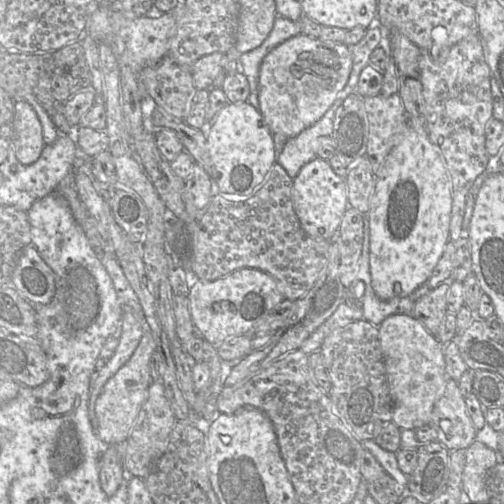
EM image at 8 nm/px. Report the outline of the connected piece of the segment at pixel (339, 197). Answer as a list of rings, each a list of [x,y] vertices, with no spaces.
[[[315,157],[293,180],[292,203],[302,229],[312,238],[334,240],[348,209],[346,179],[338,176],[327,160]]]

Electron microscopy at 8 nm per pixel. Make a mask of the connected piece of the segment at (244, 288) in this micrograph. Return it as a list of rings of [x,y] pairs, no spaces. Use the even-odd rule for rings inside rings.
[[[253,268],[236,270],[215,281],[198,280],[189,289],[192,323],[214,346],[231,337],[247,335],[283,300],[285,298],[280,293],[275,279]]]

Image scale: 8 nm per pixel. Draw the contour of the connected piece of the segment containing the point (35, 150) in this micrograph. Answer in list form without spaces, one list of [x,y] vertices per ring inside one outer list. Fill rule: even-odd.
[[[24,101],[14,104],[13,150],[23,165],[31,165],[40,157],[43,147],[42,126],[33,107]]]

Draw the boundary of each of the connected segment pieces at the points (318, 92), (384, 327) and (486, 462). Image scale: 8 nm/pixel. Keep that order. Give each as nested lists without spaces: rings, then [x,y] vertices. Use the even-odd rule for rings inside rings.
[[[298,34],[287,39],[273,48],[263,59],[259,71],[259,111],[265,124],[272,133],[281,133],[287,138],[298,135],[304,129],[316,123],[326,111],[333,105],[339,92],[345,87],[352,69],[352,54],[350,47],[344,43],[322,41],[319,38],[312,38],[304,34]]]
[[[393,314],[379,326],[379,340],[392,399],[392,422],[402,429],[427,425],[447,380],[443,344],[410,314]]]
[[[474,441],[466,449],[461,488],[467,499],[475,503],[489,501],[486,476],[499,461],[498,453],[479,441]]]

